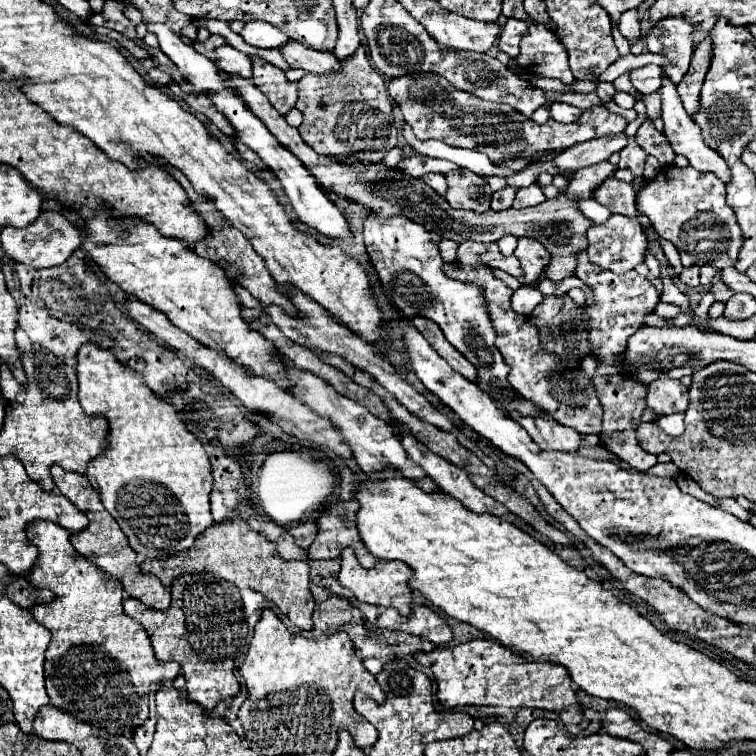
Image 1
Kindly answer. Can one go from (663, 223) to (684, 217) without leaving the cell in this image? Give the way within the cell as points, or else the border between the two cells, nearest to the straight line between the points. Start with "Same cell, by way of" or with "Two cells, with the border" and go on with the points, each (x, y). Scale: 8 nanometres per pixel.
Same cell, by way of (673, 214)

